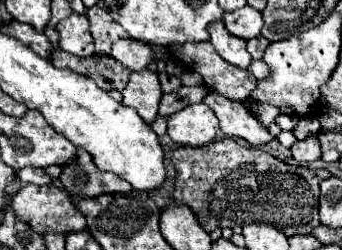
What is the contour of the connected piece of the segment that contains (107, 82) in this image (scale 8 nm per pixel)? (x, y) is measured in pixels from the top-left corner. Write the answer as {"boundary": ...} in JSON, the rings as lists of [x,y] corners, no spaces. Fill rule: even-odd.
{"boundary":[[[54,52],[50,62],[56,68],[68,68],[76,74],[92,78],[102,90],[124,90],[130,70],[124,68],[120,62],[116,62],[110,56],[88,56],[88,58],[78,58],[68,52]]]}

